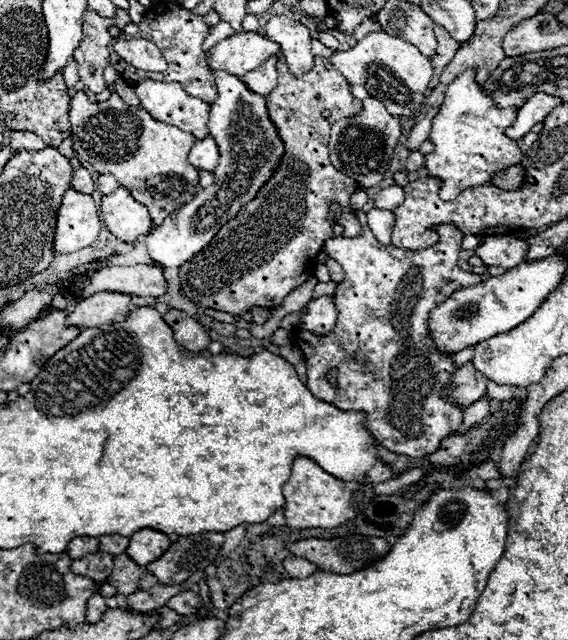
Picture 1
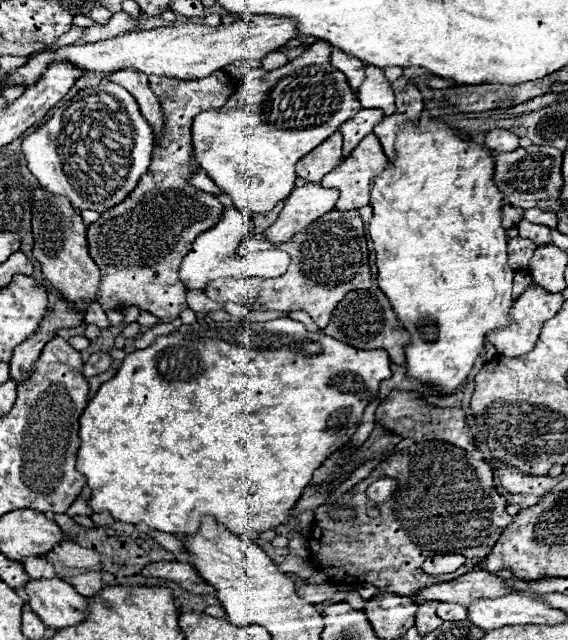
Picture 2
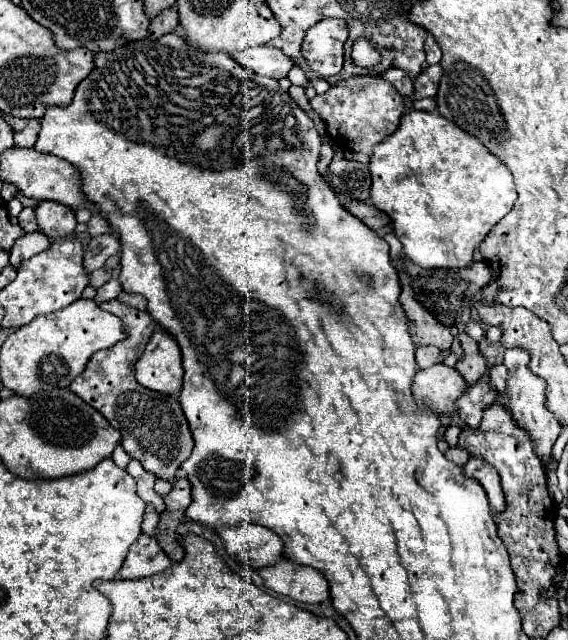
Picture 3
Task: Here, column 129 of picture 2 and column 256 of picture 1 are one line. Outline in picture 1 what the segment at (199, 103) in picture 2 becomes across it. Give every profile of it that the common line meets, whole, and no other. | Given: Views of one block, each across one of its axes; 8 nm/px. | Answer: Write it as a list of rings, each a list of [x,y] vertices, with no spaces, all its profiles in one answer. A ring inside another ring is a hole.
[[[318,56],[314,60],[314,68],[306,72],[304,76],[290,74],[284,58],[280,58],[278,60],[278,86],[266,96],[266,104],[268,104],[268,114],[272,122],[276,124],[280,138],[286,142],[286,154],[278,172],[270,178],[266,186],[262,186],[262,190],[256,194],[252,202],[242,206],[236,218],[232,218],[218,230],[216,238],[204,250],[200,250],[196,258],[190,258],[188,262],[180,266],[182,294],[186,298],[190,298],[202,308],[214,308],[214,310],[222,310],[234,316],[240,316],[248,312],[248,308],[254,308],[254,306],[276,308],[292,290],[296,290],[310,278],[310,276],[304,276],[306,270],[310,268],[310,262],[318,256],[326,238],[332,236],[332,228],[324,228],[324,220],[332,222],[328,216],[332,202],[340,204],[340,224],[344,226],[344,234],[358,236],[362,232],[350,208],[350,194],[358,190],[358,182],[340,174],[330,164],[330,158],[328,158],[328,138],[330,138],[332,122],[352,116],[362,110],[362,102],[350,94],[350,84],[328,62],[328,58]],[[322,110],[330,110],[330,118],[322,118]]]

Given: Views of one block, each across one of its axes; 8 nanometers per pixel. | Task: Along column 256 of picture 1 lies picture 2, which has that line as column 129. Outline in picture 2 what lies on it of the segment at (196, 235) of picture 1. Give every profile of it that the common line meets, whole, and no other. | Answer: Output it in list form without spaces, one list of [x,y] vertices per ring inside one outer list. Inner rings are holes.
[[[102,80],[98,86],[88,86],[80,90],[76,98],[60,106],[54,112],[54,116],[46,120],[36,132],[28,134],[22,142],[22,152],[30,172],[38,178],[40,186],[44,186],[48,192],[68,196],[76,210],[104,212],[116,206],[116,202],[122,202],[134,190],[140,176],[148,170],[152,140],[154,140],[154,132],[150,124],[142,118],[136,100],[122,86]],[[62,122],[64,122],[64,152],[60,160],[58,136],[62,134]]]

